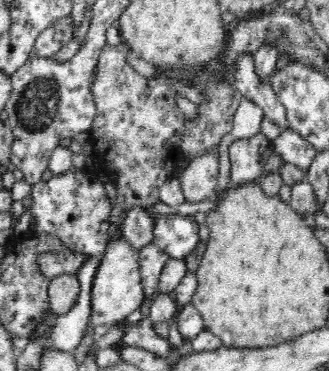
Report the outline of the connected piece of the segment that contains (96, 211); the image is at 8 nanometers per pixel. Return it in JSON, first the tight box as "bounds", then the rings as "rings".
{"bounds":[31,168,110,255],"rings":[[[75,168],[67,173],[54,174],[50,180],[40,180],[32,186],[31,217],[34,219],[32,232],[56,236],[68,250],[78,254],[101,255],[109,243],[108,235],[110,199],[105,191],[105,185],[99,179],[90,179],[86,171]]]}

